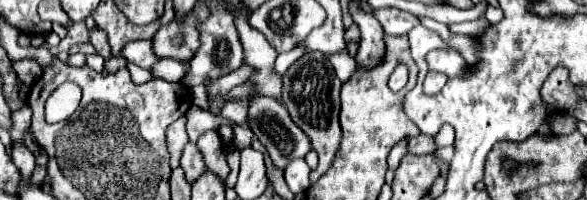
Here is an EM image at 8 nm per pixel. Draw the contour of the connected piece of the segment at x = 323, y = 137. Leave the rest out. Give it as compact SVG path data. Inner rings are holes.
M307 52L283 74L283 98L281 100L287 106L291 120L306 133L312 146L319 148L318 166L309 176L311 183L317 182L321 174L327 172L341 142L340 90L341 82L337 80L333 66L329 64L329 58L321 52ZM293 110L303 110L303 112L297 112L297 116L293 116L295 114Z

